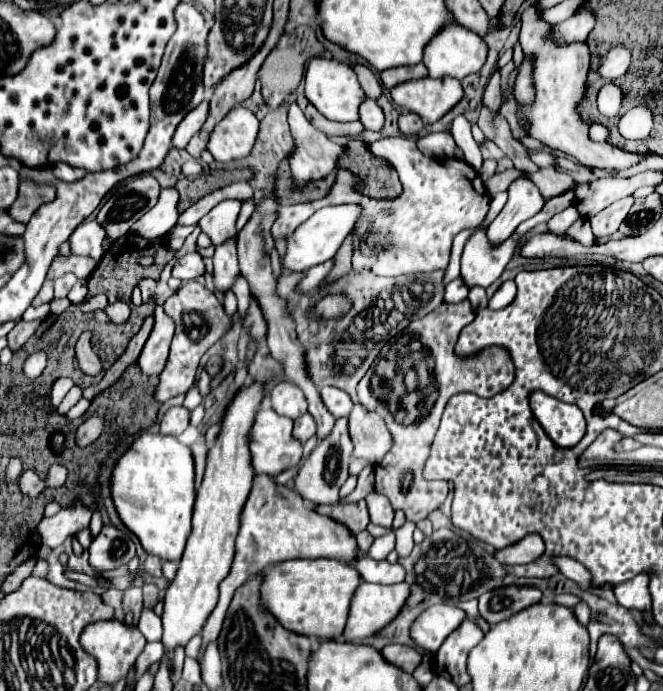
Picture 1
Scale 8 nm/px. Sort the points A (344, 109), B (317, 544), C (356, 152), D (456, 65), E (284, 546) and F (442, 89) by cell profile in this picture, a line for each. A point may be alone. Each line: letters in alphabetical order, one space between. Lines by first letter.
A
B E
C
D
F

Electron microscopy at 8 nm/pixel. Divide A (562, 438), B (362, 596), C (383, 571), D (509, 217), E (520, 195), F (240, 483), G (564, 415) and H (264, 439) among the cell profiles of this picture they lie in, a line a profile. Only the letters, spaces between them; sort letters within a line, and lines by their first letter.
A G
B
C
D E
F
H

